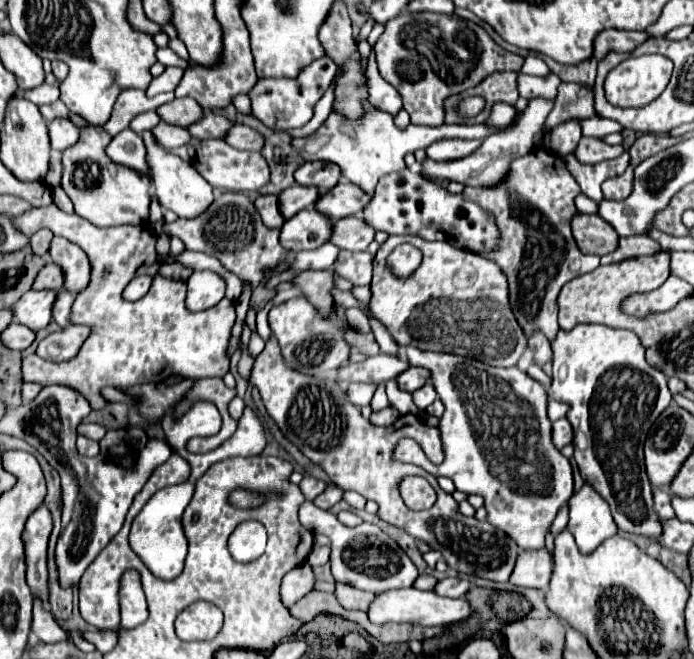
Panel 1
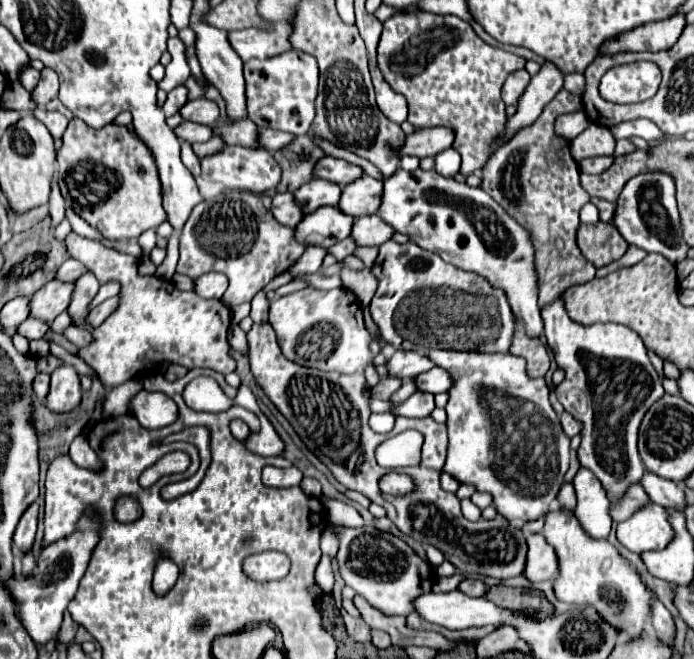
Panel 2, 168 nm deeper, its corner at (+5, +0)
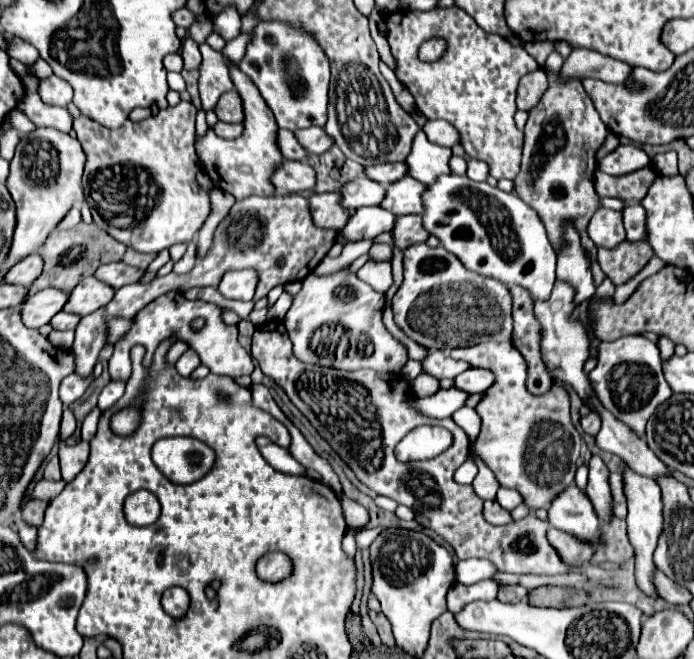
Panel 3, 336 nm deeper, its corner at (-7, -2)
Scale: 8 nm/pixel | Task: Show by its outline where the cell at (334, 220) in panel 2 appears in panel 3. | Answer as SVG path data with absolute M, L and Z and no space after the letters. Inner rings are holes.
M380 206L358 208L352 212L348 224L344 226L344 236L352 242L362 238L374 238L382 232L390 232L394 224L396 216L390 210L384 210Z

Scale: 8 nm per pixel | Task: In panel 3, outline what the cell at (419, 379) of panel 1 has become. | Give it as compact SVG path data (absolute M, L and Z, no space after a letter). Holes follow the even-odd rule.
M470 368L454 378L454 384L460 390L466 390L468 394L484 392L484 390L488 390L488 386L492 386L492 382L494 382L494 374L484 368Z

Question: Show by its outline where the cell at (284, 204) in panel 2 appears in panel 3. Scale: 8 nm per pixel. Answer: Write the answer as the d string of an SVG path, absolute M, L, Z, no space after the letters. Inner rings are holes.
M314 194L310 196L310 210L314 216L316 226L320 228L336 228L340 230L344 222L350 218L350 210L342 206L342 194Z

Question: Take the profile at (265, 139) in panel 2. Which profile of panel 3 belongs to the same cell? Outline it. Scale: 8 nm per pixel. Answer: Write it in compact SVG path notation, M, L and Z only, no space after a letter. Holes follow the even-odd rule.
M304 128L304 130L296 130L296 136L300 140L300 144L310 150L310 154L324 154L324 150L330 150L334 146L332 138L328 138L328 134L324 134L324 128Z

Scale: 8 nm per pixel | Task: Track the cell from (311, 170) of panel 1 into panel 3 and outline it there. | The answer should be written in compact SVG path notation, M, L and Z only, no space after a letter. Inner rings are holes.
M396 162L396 164L376 164L376 166L368 166L366 168L366 176L368 178L374 178L382 186L390 186L392 182L404 178L406 174L408 174L408 166L404 166L404 162Z

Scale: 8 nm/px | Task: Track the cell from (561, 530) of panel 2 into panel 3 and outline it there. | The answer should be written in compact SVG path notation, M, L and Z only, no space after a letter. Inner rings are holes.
M576 484L552 498L548 504L548 520L550 526L570 532L580 540L598 542L600 538L600 520L592 508L592 502L588 502L588 496Z

